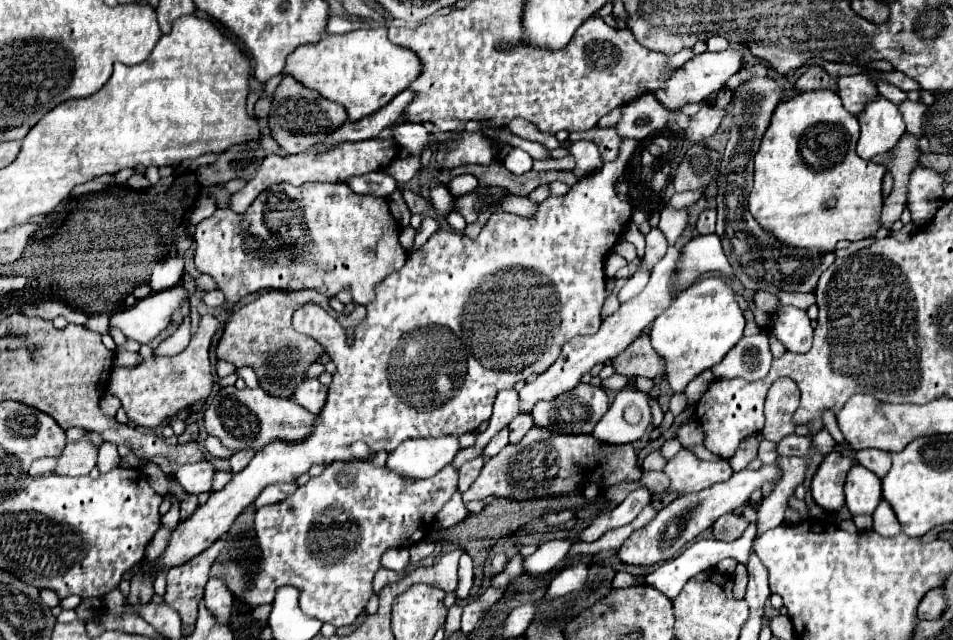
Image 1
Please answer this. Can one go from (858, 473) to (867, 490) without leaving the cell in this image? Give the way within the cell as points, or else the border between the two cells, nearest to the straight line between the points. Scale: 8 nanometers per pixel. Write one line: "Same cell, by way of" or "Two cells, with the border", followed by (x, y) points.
Same cell, by way of (865, 482)

